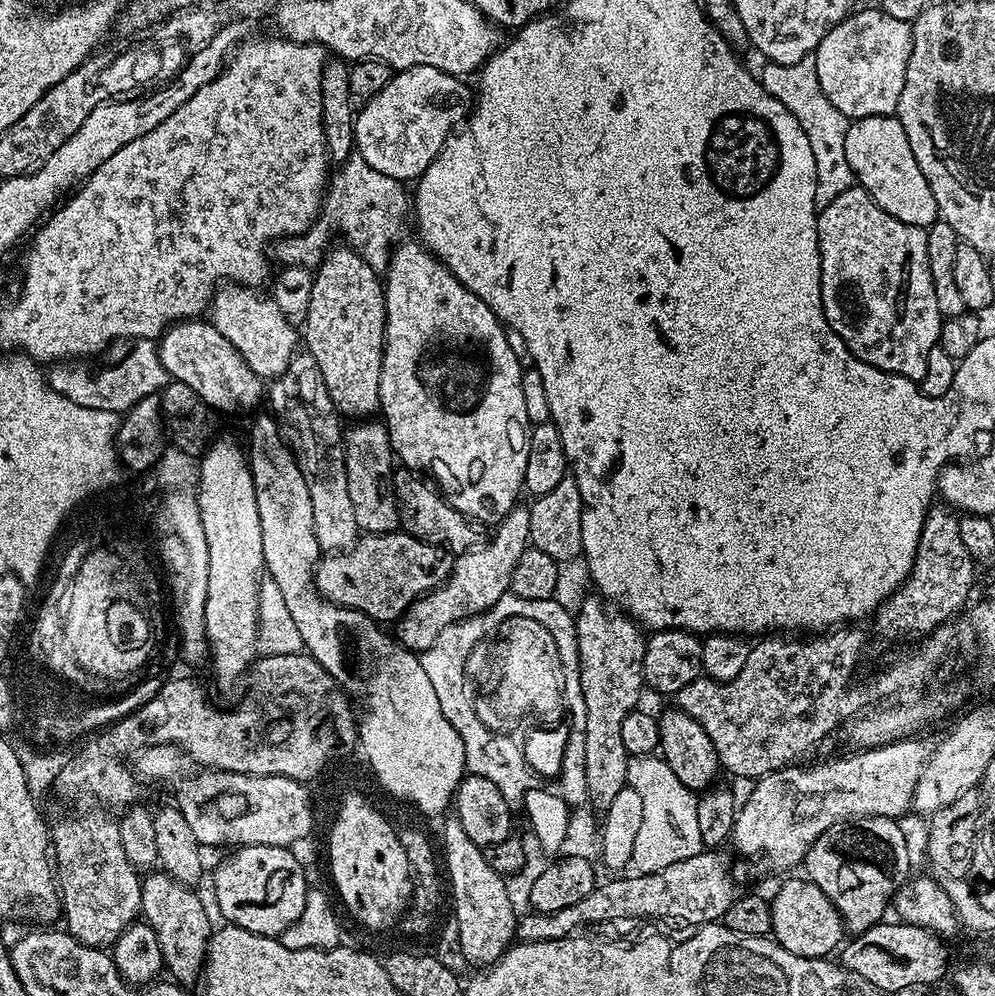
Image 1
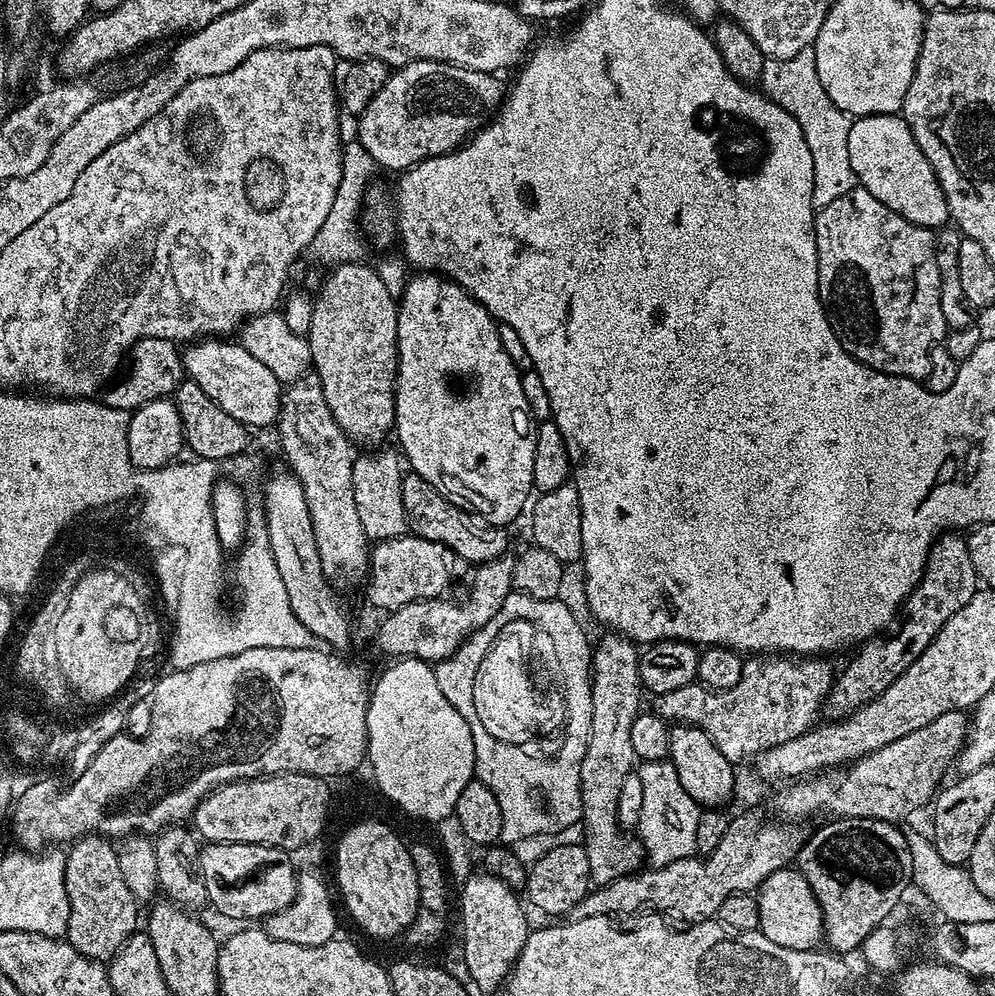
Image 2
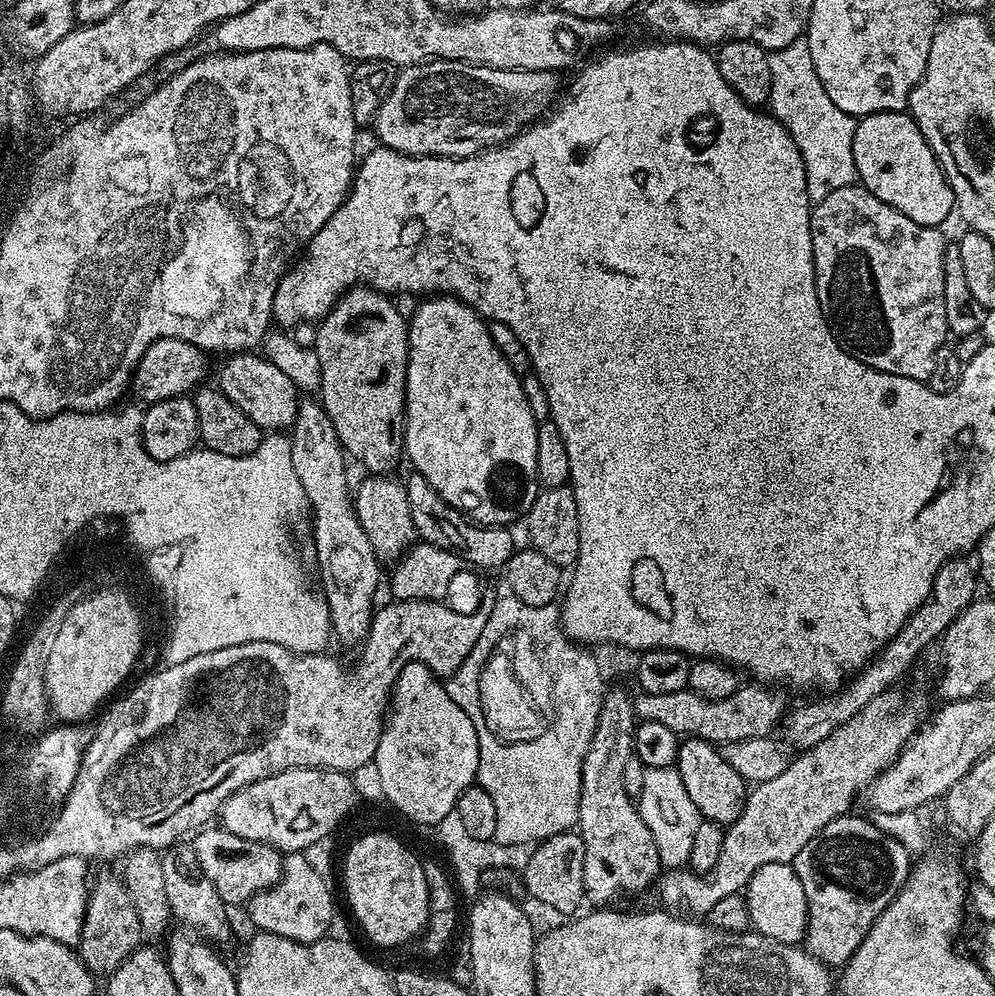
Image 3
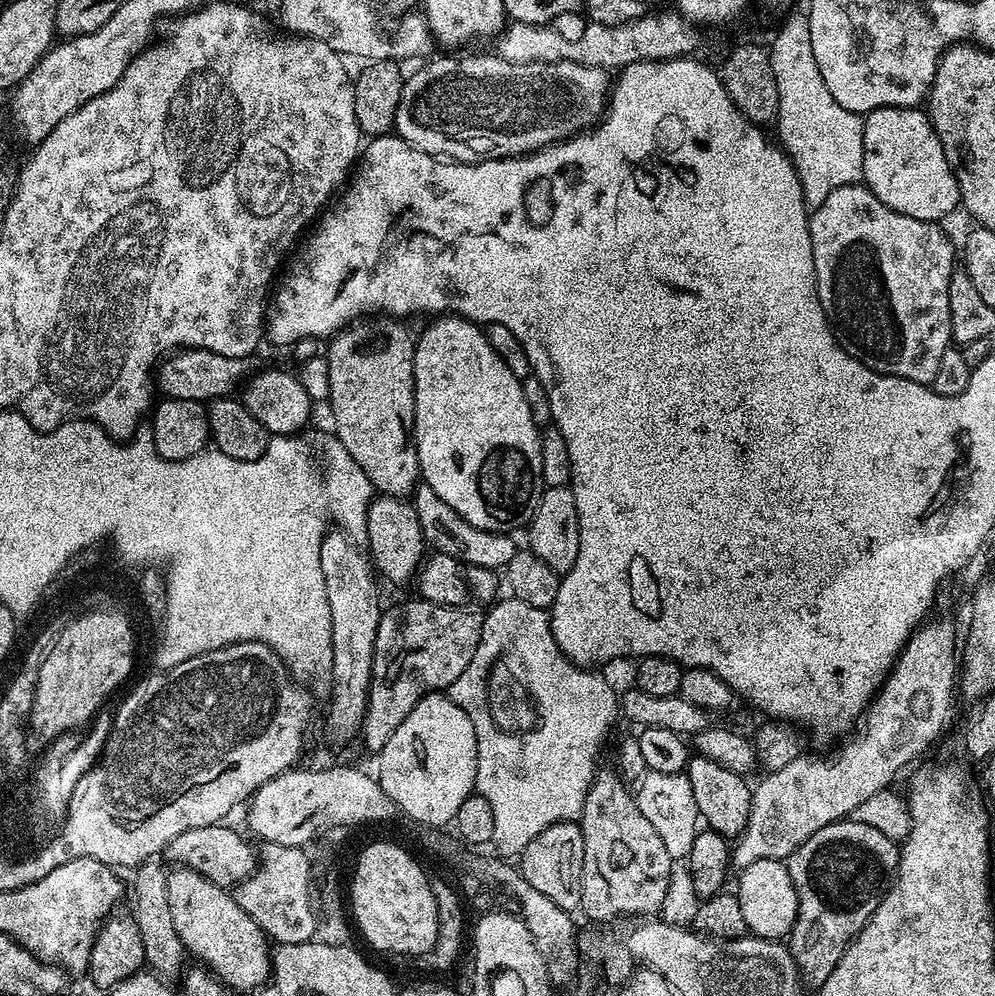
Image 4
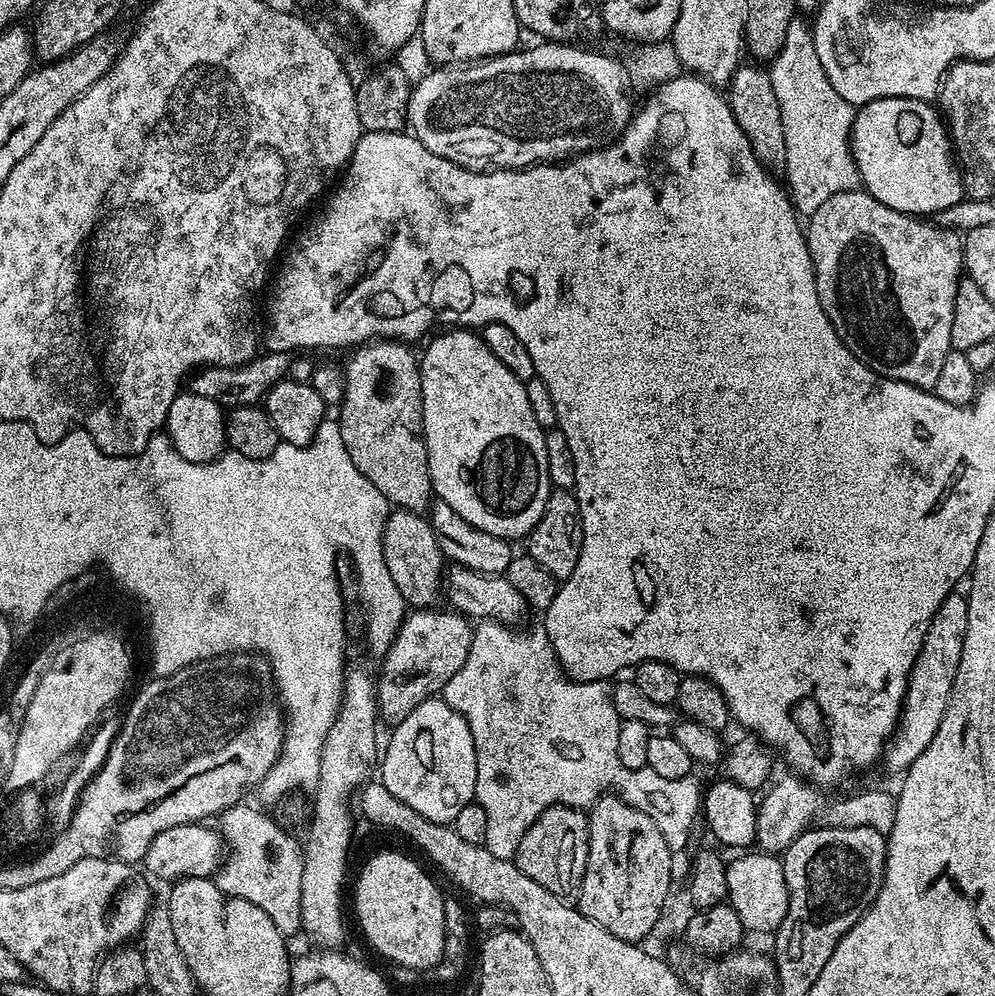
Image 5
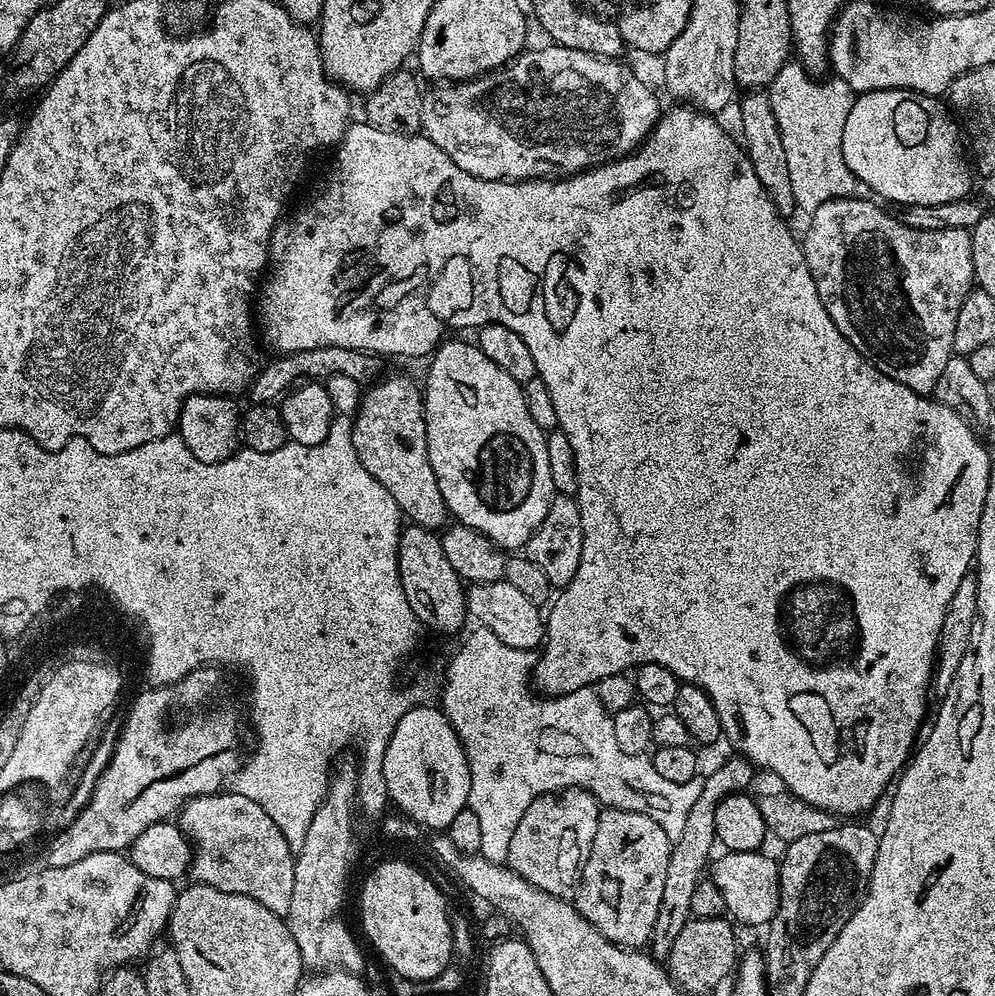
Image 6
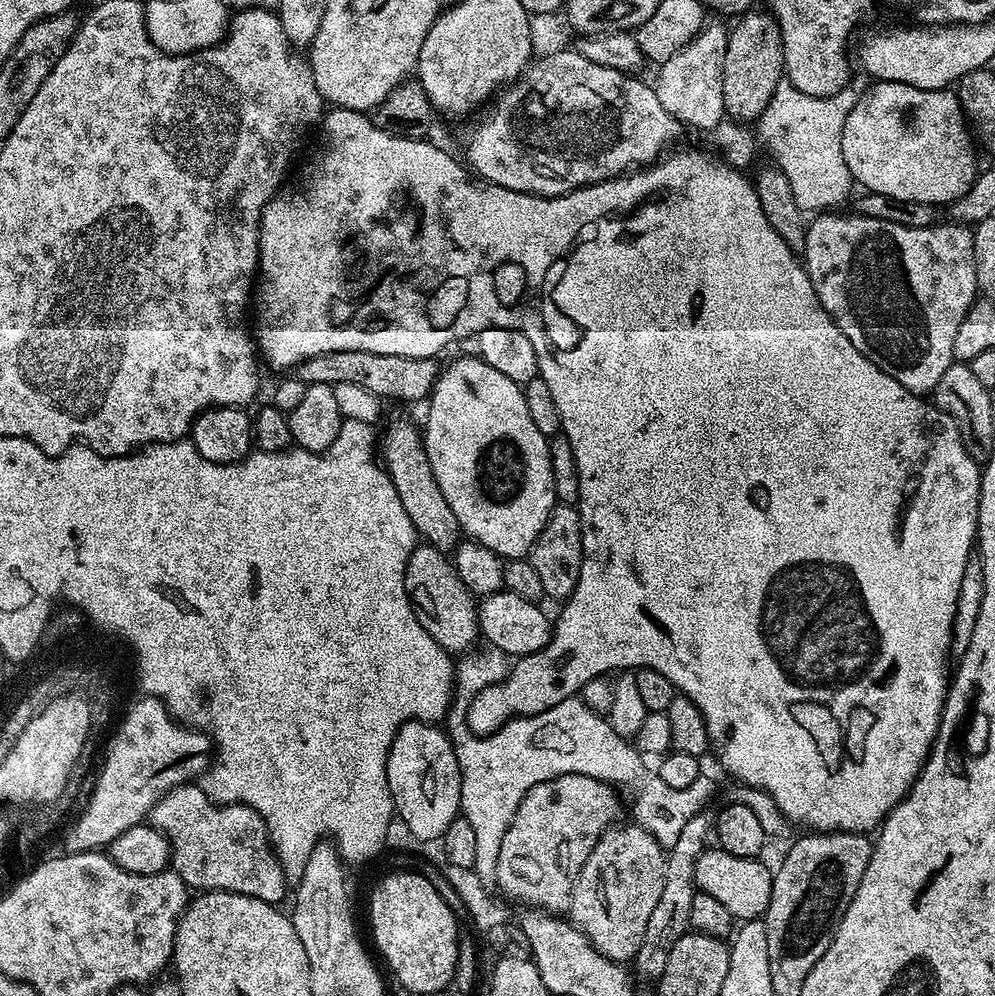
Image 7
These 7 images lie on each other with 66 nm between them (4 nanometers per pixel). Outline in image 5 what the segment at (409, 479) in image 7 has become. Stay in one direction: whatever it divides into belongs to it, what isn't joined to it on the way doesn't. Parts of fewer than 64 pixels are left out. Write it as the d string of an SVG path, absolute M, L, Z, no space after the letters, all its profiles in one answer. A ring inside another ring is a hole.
M373 340L369 343L359 345L351 353L352 357L348 360L348 365L343 365L344 373L344 400L338 405L338 419L340 421L340 433L342 434L342 442L346 446L346 454L350 454L350 462L354 462L354 466L358 466L358 470L368 481L374 486L378 486L378 490L388 500L389 505L395 506L397 509L406 512L427 513L430 505L434 500L432 491L432 479L428 473L428 455L426 454L426 446L424 445L424 423L422 422L422 382L420 381L420 366L418 363L417 353L412 353L407 343L393 342L391 340Z

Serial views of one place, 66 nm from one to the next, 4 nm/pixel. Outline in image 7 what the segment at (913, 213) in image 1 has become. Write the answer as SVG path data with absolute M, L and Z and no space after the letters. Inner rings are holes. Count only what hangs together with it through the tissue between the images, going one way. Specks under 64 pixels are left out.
M893 80L869 83L865 92L856 98L854 110L842 126L842 158L850 170L853 181L869 193L877 192L890 198L906 198L906 202L926 202L937 206L951 205L972 189L978 175L976 152L972 149L974 136L955 91L918 90Z

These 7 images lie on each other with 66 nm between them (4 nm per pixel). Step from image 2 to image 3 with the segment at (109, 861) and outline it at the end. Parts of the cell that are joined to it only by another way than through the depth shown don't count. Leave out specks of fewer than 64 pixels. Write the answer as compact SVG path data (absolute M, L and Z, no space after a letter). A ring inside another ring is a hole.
M100 872L91 877L88 890L88 905L84 911L82 934L78 941L80 960L97 978L111 976L135 948L141 947L142 937L138 926L138 913L134 910L134 902L130 902L130 894L126 890L123 879L112 872Z

